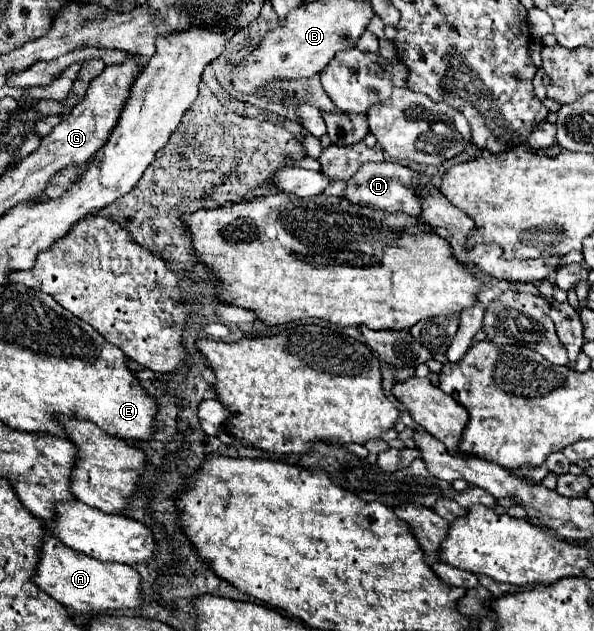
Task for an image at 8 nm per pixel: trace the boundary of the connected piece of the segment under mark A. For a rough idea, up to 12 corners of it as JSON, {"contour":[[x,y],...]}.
{"contour":[[49,532],[33,582],[65,608],[141,604],[137,570],[99,562]]}

